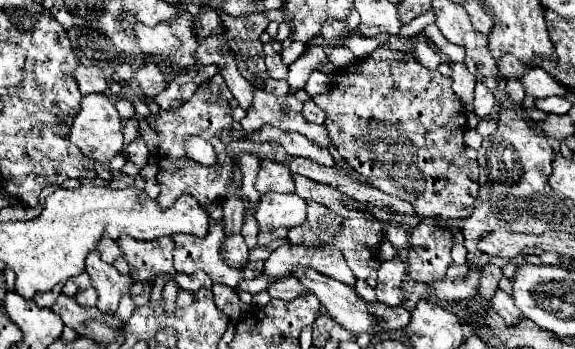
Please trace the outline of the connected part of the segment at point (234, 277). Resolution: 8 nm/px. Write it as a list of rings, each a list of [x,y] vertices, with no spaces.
[[[210,221],[210,235],[204,239],[192,235],[174,235],[174,269],[180,273],[206,271],[214,283],[224,283],[230,287],[238,287],[242,273],[238,269],[228,267],[222,261],[220,247],[224,241],[224,227],[218,221]]]

